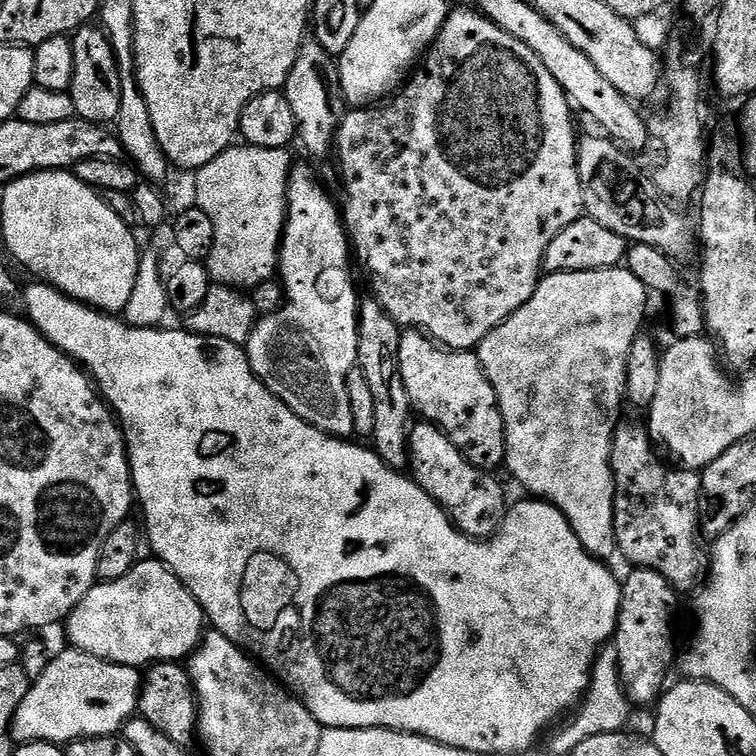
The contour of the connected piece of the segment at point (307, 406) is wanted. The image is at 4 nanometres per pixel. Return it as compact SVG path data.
M293 163L292 171L288 174L288 215L284 221L284 235L280 238L280 259L278 261L278 276L284 285L285 302L277 312L271 312L268 316L260 316L256 322L256 329L247 342L246 351L248 361L252 367L252 373L264 383L264 385L280 399L287 408L298 418L302 418L310 426L322 430L331 436L348 438L356 431L354 426L354 410L350 410L350 390L348 389L348 376L358 364L358 338L360 337L360 306L361 297L356 297L356 284L352 281L352 264L354 256L350 251L350 241L344 227L344 217L341 209L328 197L326 189L320 185L316 172L308 164Z

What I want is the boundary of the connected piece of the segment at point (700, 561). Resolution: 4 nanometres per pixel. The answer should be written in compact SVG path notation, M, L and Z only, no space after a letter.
M622 422L616 427L612 439L612 473L616 487L614 490L616 547L619 555L621 557L624 555L632 566L649 568L662 574L677 593L685 594L684 592L692 591L695 593L710 571L710 556L706 548L704 552L705 541L700 531L700 477L692 470L677 470L663 458L665 459L654 447L654 441L643 423Z

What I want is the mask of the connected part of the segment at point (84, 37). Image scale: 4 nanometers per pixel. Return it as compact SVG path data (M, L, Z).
M85 26L77 30L71 37L74 46L74 82L71 86L71 94L74 98L74 110L76 116L91 124L101 126L115 125L118 118L118 110L122 107L122 78L120 67L114 54L114 46L110 46L110 38L99 26Z

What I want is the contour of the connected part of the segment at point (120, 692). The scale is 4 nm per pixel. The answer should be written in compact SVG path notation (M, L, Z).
M69 650L52 658L41 676L32 681L32 689L22 698L12 723L16 742L46 740L67 746L73 740L90 736L114 736L137 715L142 676L125 664L115 664L89 652Z

